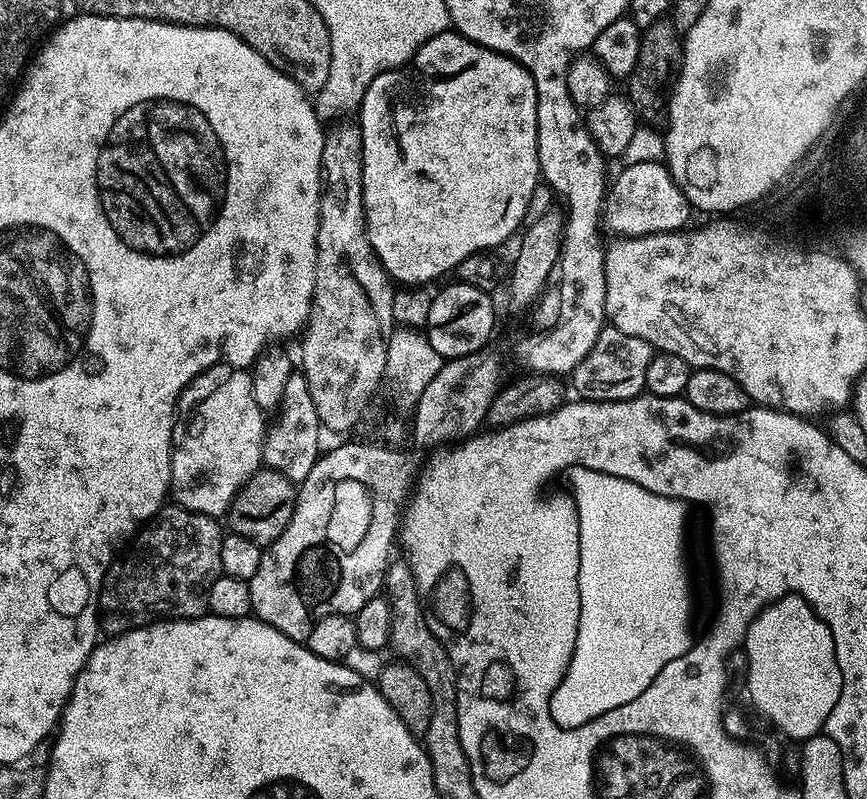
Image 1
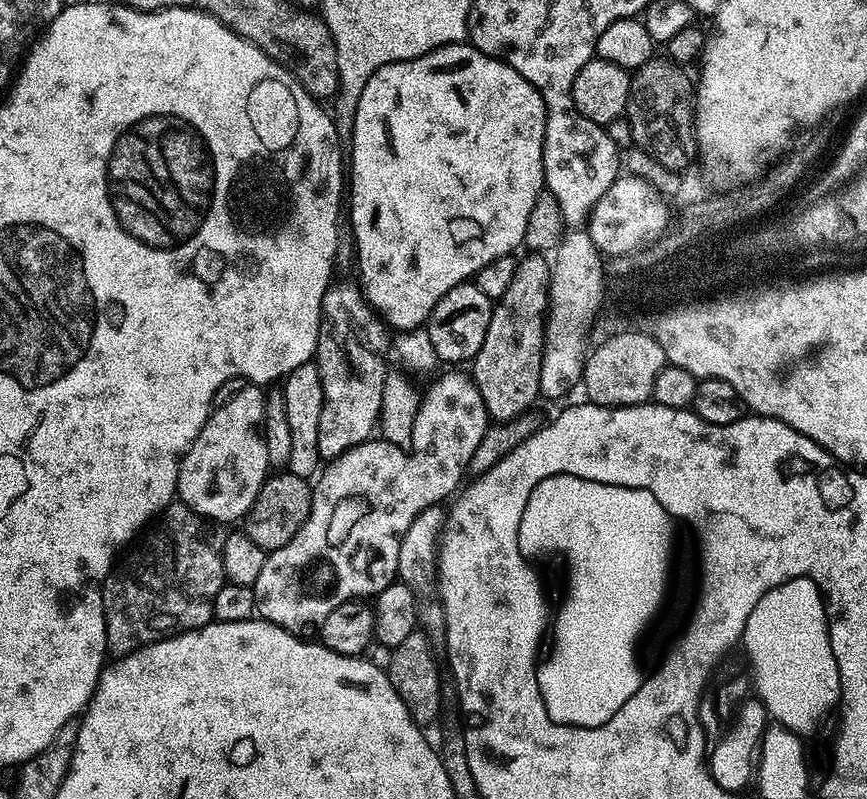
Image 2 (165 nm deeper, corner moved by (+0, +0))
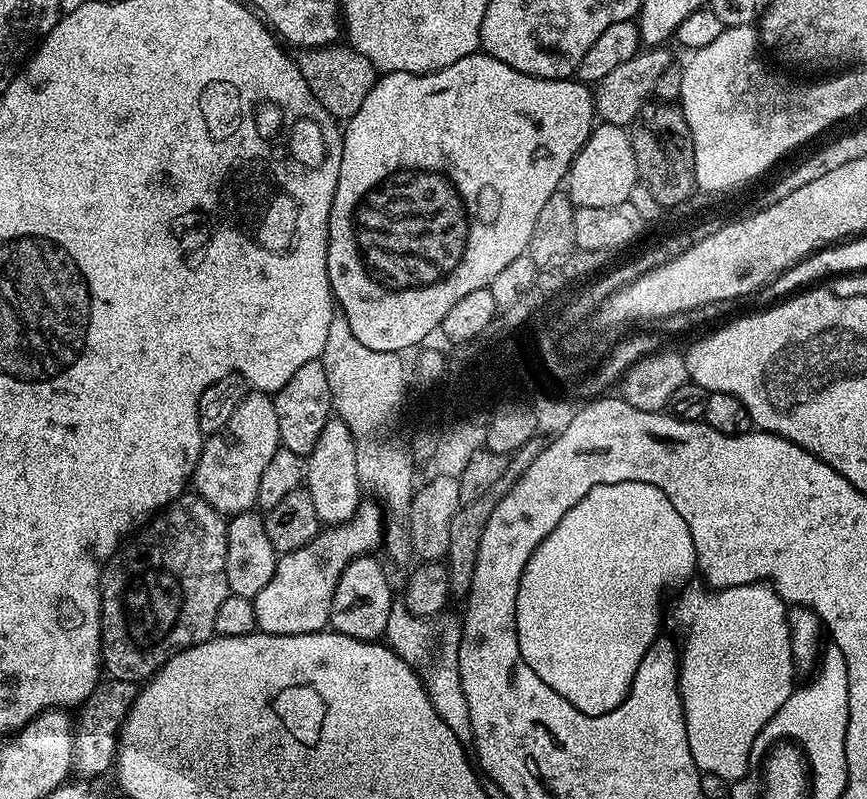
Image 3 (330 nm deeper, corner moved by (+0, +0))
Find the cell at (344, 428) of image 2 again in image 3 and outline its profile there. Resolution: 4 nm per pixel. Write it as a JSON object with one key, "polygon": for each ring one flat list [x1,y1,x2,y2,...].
{"polygon":[[330,418,314,450,306,457,306,487,314,502,314,510,318,510,318,518,324,526,343,524,360,504,362,485,358,474,356,439,344,420]]}

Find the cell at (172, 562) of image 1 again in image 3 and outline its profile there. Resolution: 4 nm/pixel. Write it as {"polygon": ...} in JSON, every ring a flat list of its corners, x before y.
{"polygon":[[185,494,179,496,177,500,173,500,171,504,159,509,159,511,117,551,116,555,105,564,104,573,100,576,100,654,102,657,103,671,107,673,111,679,147,682,152,679,152,675,159,670,161,666,161,661,159,659,152,660,152,656,164,658,173,652,182,651,183,648,193,648,195,644,201,644,202,642,212,639,214,635,214,618,218,615,218,609,222,606,222,602,226,602,226,598,230,595,228,583,226,582,227,533,228,520,226,519,225,513,207,504,198,494]]}

